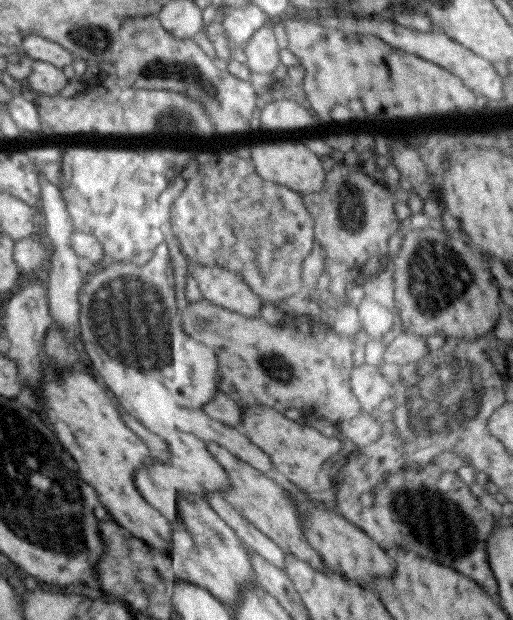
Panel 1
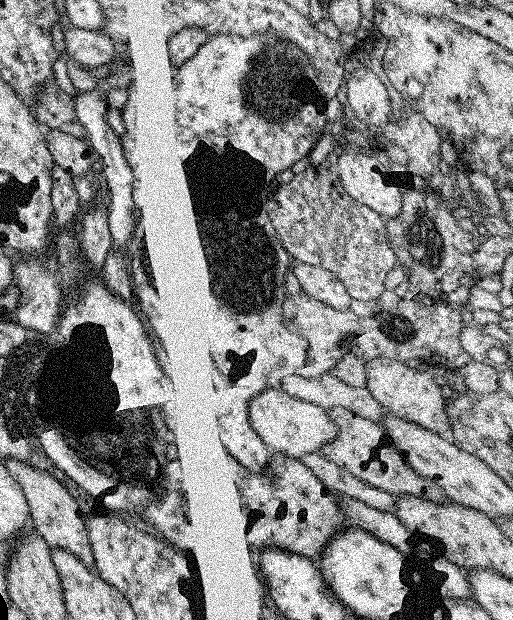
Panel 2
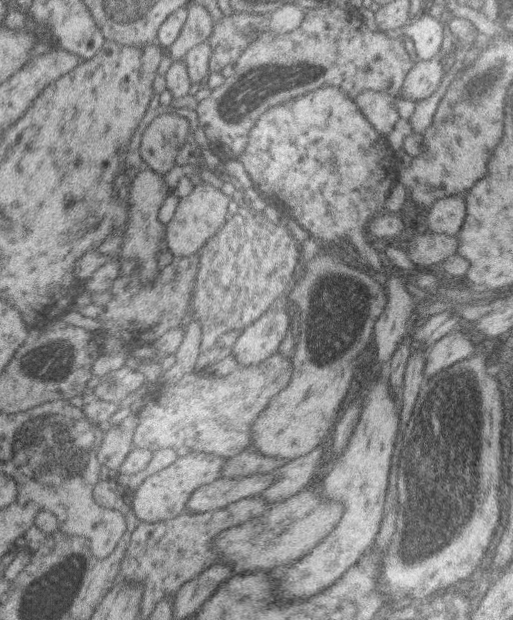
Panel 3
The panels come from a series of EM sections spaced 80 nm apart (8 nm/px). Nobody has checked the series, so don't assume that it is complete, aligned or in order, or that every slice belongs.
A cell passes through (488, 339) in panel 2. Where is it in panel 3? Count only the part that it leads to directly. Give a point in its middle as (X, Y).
(116, 446)

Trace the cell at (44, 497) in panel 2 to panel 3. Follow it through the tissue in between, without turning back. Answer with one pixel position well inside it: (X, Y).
(510, 593)

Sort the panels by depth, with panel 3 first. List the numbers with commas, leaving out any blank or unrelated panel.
3, 1, 2

